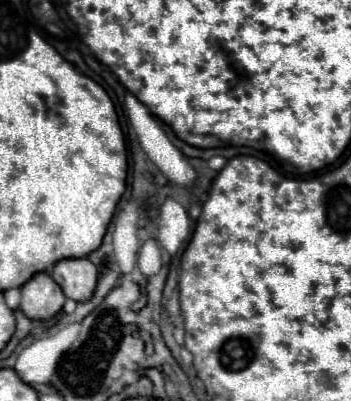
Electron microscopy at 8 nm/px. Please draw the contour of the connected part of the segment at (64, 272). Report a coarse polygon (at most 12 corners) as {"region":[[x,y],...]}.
{"region":[[87,256],[59,260],[47,272],[65,296],[89,300],[97,268]]}

